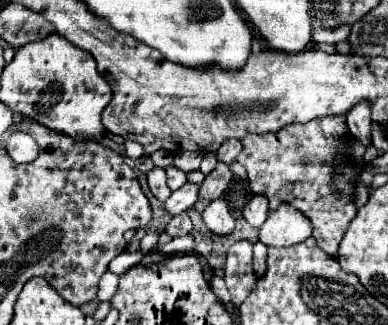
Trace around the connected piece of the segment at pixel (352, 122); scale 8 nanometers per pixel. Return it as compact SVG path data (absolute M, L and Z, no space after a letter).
M364 101L364 103L358 103L348 115L346 115L346 121L348 121L348 127L350 127L350 133L354 139L358 139L364 147L368 147L372 143L372 119L370 119L370 105Z

